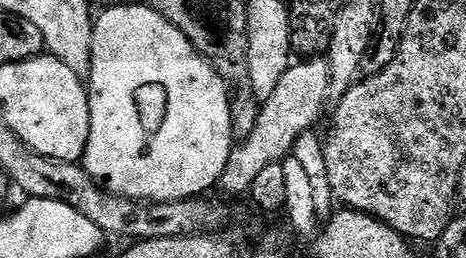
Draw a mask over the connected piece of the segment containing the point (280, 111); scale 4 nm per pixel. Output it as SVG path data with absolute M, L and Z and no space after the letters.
M312 56L289 66L274 96L263 99L254 132L250 132L250 136L246 136L239 144L233 145L228 167L218 183L219 189L224 189L228 194L247 195L255 178L268 165L282 162L291 155L295 141L316 126L314 124L319 120L324 105L330 102L329 88L330 68L323 57Z

